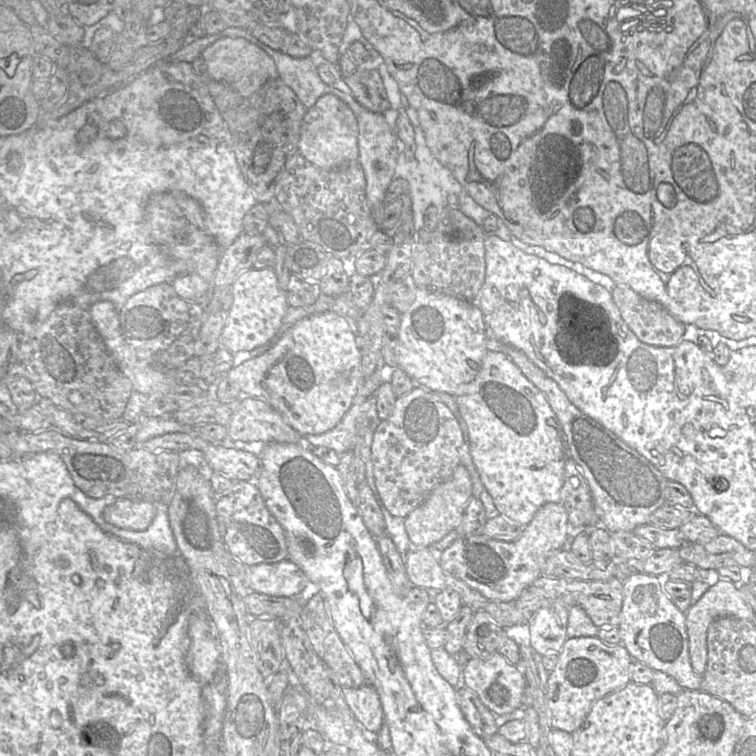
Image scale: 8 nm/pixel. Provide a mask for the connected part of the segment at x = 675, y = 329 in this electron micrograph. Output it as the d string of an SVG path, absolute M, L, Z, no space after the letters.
M616 285L611 294L624 322L641 342L671 347L683 339L686 326L659 303L625 285Z

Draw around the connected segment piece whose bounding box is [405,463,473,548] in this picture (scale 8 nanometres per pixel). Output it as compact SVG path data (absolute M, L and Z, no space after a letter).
M460 463L451 478L437 485L425 501L405 517L405 528L411 543L416 547L431 547L460 523L472 496L472 481L466 467Z

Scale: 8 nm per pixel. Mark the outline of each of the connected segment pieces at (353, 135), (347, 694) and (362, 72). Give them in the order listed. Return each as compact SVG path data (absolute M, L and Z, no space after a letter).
M333 94L319 97L304 115L298 149L308 162L321 169L337 169L358 161L358 126L351 109Z
M369 683L359 688L343 688L343 697L363 730L377 734L384 724L384 712L376 689Z
M356 69L346 77L344 83L351 90L351 95L366 109L383 113L390 108L390 103L377 69Z

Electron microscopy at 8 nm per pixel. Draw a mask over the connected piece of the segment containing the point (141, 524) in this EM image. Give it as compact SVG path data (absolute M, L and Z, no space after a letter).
M118 498L103 510L103 518L108 524L132 531L146 530L155 515L152 502L132 498Z

